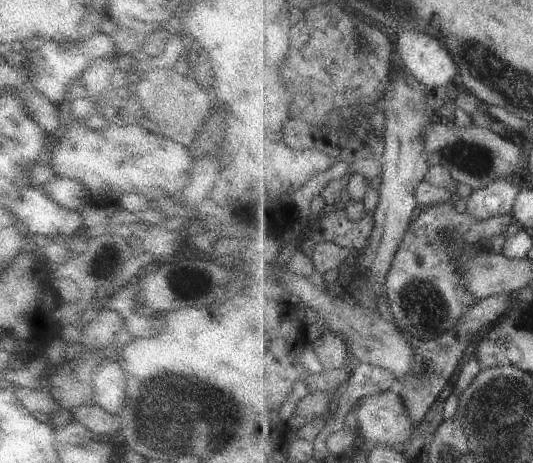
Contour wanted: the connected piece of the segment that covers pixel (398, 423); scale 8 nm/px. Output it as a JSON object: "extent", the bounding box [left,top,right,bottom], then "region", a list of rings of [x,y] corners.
{"extent":[356,389,418,447],"region":[[[397,389],[364,397],[356,408],[363,442],[398,447],[410,441],[418,426],[413,424]]]}

